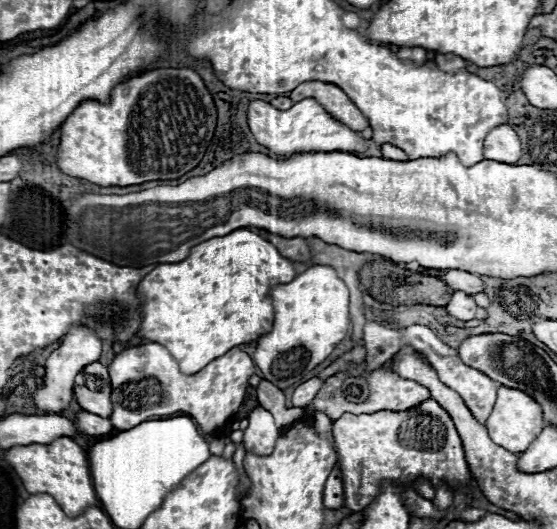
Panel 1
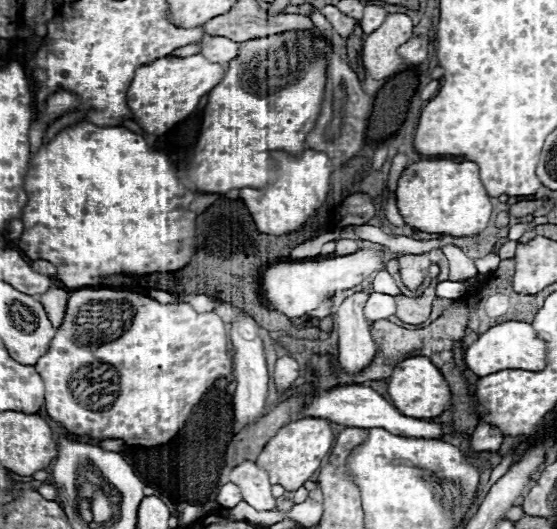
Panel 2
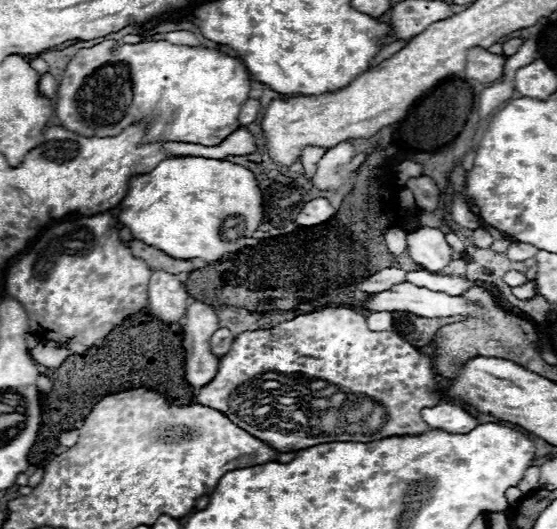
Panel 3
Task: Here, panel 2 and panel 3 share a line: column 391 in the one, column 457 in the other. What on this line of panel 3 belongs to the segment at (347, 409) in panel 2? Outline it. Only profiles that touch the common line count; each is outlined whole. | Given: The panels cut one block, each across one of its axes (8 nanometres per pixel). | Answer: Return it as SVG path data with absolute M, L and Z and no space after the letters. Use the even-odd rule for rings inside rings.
M442 402L434 408L424 408L422 418L432 430L440 428L446 432L460 432L460 434L470 432L472 428L476 428L480 424L460 404L452 404L452 402Z

